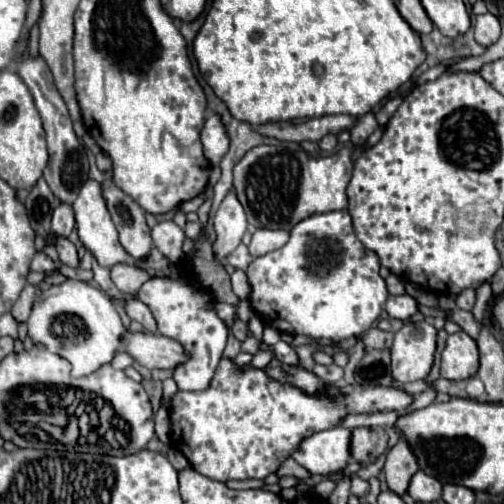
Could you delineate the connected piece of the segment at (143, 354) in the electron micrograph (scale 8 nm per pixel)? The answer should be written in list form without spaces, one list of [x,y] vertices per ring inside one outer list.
[[[124,332],[122,342],[126,342],[126,352],[146,368],[168,368],[172,370],[186,360],[184,348],[166,336],[150,332]]]

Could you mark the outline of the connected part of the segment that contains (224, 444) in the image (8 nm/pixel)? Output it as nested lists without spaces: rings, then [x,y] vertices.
[[[222,358],[216,374],[206,390],[198,392],[182,392],[178,390],[172,396],[170,402],[170,446],[186,456],[190,466],[200,472],[202,476],[218,482],[228,480],[248,480],[248,478],[260,478],[264,480],[268,474],[274,474],[278,466],[286,458],[294,454],[294,450],[300,446],[304,438],[308,438],[314,432],[328,430],[338,426],[348,414],[374,414],[374,412],[386,412],[386,410],[402,410],[406,408],[414,396],[408,396],[406,392],[400,392],[396,388],[388,386],[334,386],[328,384],[322,394],[302,394],[296,386],[290,386],[286,382],[278,382],[270,378],[264,370],[254,368],[250,364],[236,366],[234,360]]]

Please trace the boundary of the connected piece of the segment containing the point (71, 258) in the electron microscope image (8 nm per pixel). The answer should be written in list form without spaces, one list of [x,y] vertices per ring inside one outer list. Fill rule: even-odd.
[[[56,236],[56,250],[58,250],[58,256],[60,256],[60,262],[62,262],[62,264],[72,266],[72,268],[78,266],[76,246],[74,246],[68,238],[64,238],[64,236]]]

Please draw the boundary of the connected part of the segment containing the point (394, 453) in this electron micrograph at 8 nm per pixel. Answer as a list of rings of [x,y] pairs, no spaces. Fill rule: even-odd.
[[[402,438],[394,448],[390,448],[386,456],[384,472],[386,472],[386,482],[390,490],[396,492],[398,496],[402,496],[408,490],[408,482],[412,474],[418,472],[418,460],[414,458],[414,452],[410,450],[410,446],[402,442]]]

